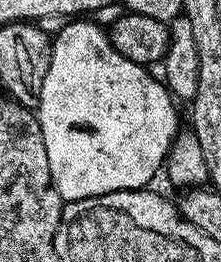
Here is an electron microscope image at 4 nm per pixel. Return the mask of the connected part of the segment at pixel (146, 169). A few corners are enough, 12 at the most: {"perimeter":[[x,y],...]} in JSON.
{"perimeter":[[104,27],[52,37],[37,120],[55,190],[144,189],[175,97]]}

